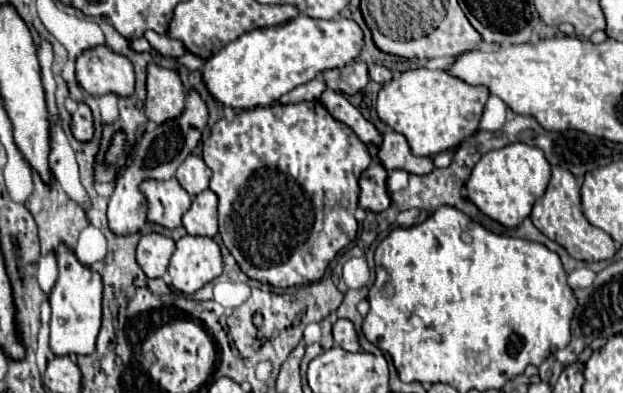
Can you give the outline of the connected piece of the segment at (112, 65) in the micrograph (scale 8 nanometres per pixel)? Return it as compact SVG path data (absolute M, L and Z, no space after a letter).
M107 46L85 50L75 60L75 74L79 86L91 96L117 94L129 96L135 90L135 72L125 56L111 52Z

